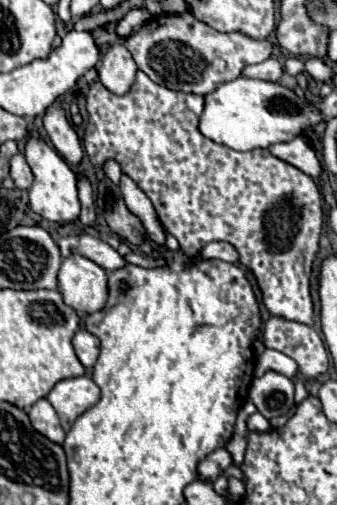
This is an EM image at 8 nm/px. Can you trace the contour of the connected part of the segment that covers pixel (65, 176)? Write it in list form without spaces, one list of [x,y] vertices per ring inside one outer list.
[[[29,136],[25,140],[25,150],[23,156],[27,164],[31,166],[35,174],[35,182],[29,190],[29,202],[33,212],[41,214],[43,218],[51,222],[73,222],[79,218],[79,196],[75,188],[75,172],[69,168],[69,164],[57,154],[55,148],[51,148],[45,140],[37,136]]]

